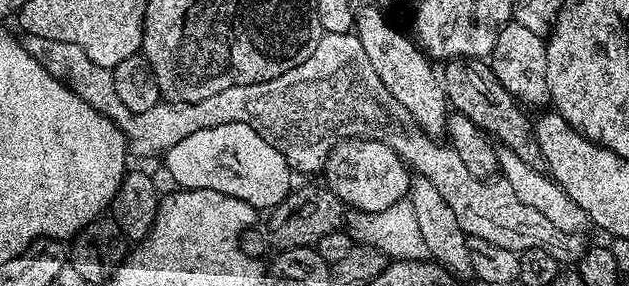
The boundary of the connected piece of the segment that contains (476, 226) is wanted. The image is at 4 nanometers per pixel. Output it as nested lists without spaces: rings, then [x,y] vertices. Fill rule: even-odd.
[[[355,33],[322,34],[319,45],[315,45],[315,53],[311,53],[307,61],[295,65],[295,69],[287,69],[287,73],[271,81],[235,85],[194,103],[162,101],[147,109],[147,113],[131,113],[131,109],[119,101],[119,93],[115,93],[112,70],[95,65],[79,45],[67,45],[67,41],[51,41],[51,37],[34,35],[25,35],[23,42],[27,53],[31,53],[31,57],[35,57],[51,77],[83,97],[91,109],[107,116],[122,131],[132,154],[134,151],[137,155],[161,157],[183,137],[199,133],[199,129],[242,123],[251,125],[251,129],[271,141],[294,172],[320,172],[335,144],[347,139],[378,139],[400,155],[414,172],[435,185],[443,200],[451,205],[456,220],[468,237],[483,237],[483,241],[491,241],[491,245],[499,245],[499,249],[518,253],[532,247],[557,249],[561,243],[559,259],[565,265],[576,264],[587,249],[584,234],[555,229],[543,213],[531,209],[531,205],[523,205],[523,201],[515,197],[515,189],[511,189],[505,179],[479,180],[471,177],[462,158],[451,146],[435,141],[434,136],[419,129],[415,117],[411,117],[411,113],[391,97],[387,85],[379,81],[379,73],[375,73],[367,53],[363,53],[363,41],[359,41]]]

